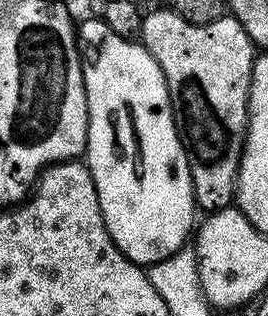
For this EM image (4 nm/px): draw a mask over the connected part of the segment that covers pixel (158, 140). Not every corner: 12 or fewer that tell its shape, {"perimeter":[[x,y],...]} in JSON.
{"perimeter":[[78,23],[85,164],[147,268],[197,222],[187,147],[142,41]]}

